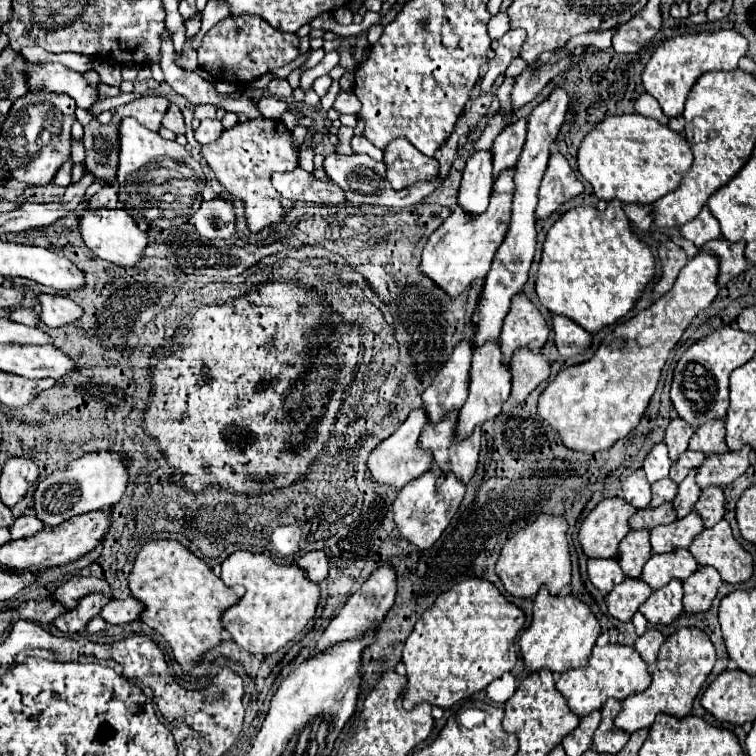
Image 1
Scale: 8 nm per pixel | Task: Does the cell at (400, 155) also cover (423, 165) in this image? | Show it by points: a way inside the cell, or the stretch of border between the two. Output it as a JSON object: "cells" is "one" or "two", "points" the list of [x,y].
{"cells":"one","points":[[414,153]]}

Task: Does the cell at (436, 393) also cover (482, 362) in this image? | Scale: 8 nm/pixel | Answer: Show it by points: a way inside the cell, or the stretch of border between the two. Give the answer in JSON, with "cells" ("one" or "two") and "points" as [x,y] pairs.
{"cells":"two","points":[[460,409],[463,407],[463,404],[465,404],[468,398],[468,387],[470,384],[470,369],[473,359],[474,347]]}

